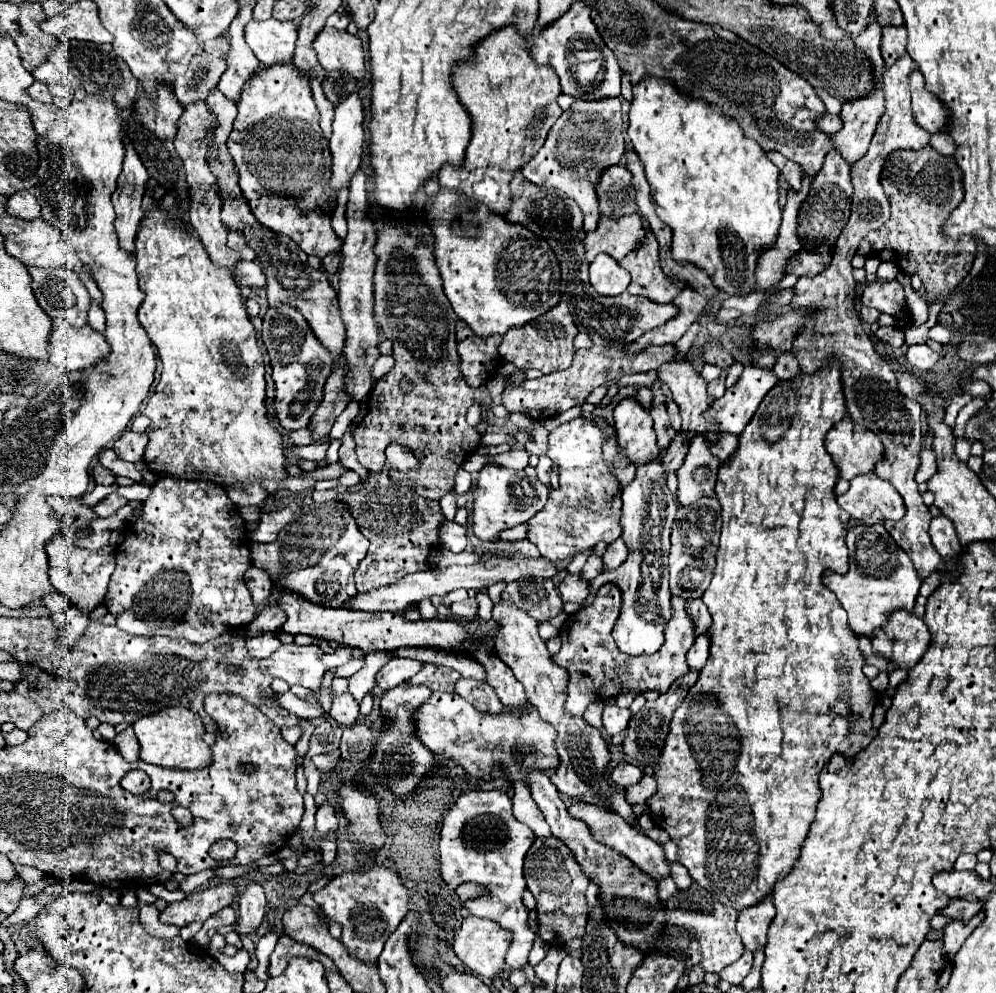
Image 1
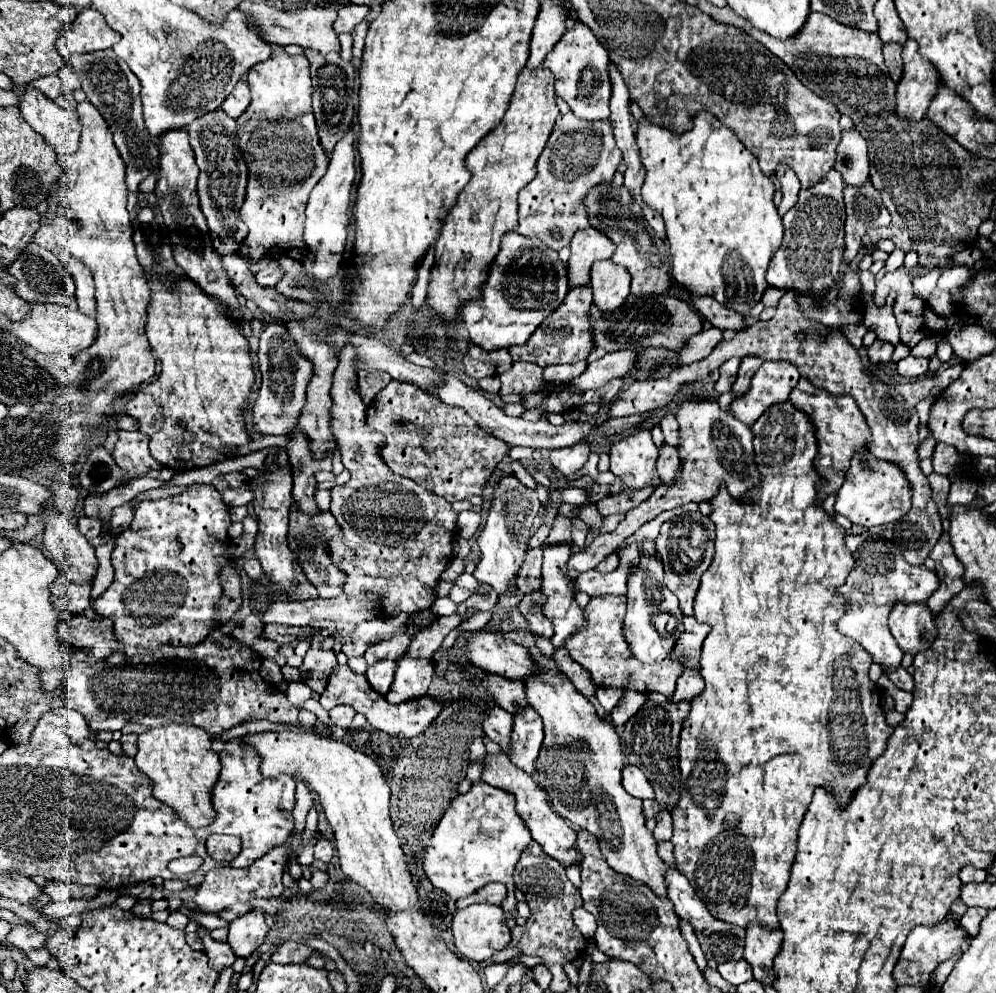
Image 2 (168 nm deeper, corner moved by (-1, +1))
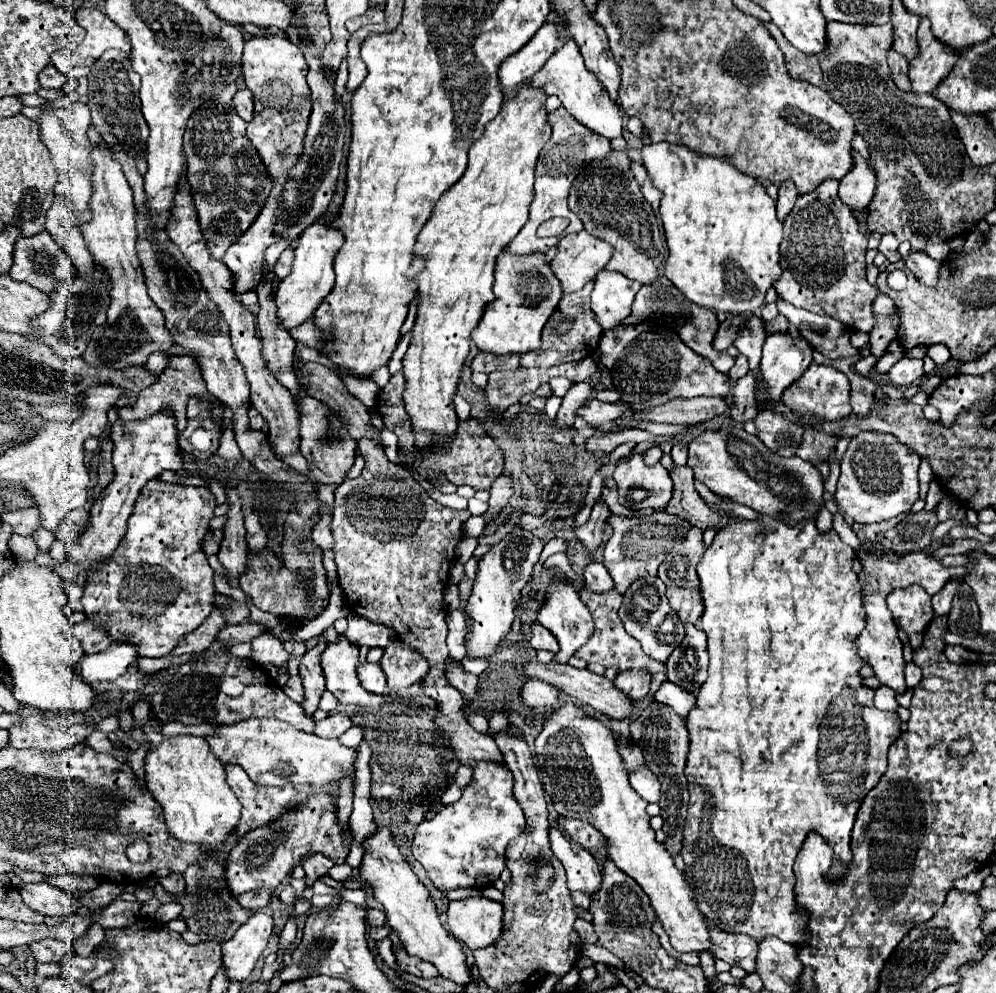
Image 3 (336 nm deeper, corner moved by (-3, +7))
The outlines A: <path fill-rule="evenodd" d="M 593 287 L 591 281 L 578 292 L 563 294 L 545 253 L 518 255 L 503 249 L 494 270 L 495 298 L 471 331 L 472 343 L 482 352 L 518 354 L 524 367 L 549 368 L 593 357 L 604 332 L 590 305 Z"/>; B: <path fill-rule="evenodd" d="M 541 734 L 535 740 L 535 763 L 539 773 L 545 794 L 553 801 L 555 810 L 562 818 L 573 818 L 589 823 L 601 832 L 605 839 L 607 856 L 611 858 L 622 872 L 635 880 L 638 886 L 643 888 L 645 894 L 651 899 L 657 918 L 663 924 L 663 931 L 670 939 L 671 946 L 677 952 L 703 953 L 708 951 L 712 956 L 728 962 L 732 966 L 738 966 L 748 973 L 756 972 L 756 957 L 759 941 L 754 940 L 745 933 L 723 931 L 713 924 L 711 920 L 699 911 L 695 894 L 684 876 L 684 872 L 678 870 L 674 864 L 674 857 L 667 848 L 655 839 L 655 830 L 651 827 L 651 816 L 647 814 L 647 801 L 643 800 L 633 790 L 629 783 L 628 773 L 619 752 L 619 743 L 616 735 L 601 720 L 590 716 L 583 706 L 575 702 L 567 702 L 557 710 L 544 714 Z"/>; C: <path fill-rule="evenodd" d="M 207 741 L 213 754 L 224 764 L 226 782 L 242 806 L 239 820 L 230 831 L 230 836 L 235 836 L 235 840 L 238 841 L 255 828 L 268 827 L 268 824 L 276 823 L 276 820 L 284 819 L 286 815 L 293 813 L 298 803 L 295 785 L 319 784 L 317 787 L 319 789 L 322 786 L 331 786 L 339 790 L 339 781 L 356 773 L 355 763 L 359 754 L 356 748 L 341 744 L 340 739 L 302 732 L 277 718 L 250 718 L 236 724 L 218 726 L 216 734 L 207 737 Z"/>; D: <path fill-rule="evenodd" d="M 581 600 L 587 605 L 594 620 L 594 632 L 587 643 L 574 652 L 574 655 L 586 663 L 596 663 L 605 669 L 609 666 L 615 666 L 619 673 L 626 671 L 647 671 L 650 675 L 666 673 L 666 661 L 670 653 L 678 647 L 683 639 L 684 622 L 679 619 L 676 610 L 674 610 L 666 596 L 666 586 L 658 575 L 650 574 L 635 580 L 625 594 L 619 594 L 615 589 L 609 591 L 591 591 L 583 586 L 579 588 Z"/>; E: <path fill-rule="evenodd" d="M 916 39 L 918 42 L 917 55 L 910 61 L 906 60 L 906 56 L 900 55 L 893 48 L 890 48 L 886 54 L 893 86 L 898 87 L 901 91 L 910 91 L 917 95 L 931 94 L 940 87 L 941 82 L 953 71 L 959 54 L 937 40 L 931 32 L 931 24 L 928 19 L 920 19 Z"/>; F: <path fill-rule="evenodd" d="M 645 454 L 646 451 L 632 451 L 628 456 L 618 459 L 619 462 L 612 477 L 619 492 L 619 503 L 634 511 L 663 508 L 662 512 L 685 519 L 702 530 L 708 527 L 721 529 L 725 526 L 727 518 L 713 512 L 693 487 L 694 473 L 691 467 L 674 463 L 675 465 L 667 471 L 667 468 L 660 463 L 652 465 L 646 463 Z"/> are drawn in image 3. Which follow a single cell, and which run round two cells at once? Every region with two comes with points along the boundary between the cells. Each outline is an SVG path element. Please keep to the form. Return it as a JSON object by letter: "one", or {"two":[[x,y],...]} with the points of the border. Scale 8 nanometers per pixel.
{"A":{"two":[[563,294],[542,328],[539,345],[534,349],[524,351],[520,355]]},"B":{"two":[[704,917],[703,920],[709,936],[709,951]]},"C":{"two":[[224,765],[226,763],[236,763],[257,783],[275,786],[291,782],[294,785]]},"D":{"two":[[623,595],[617,613],[623,627],[637,641],[641,650],[646,655],[665,663]]},"E":{"two":[[909,61],[907,76],[910,90]]},"F":{"two":[[669,471],[669,479],[672,482],[671,497],[663,507]]}}

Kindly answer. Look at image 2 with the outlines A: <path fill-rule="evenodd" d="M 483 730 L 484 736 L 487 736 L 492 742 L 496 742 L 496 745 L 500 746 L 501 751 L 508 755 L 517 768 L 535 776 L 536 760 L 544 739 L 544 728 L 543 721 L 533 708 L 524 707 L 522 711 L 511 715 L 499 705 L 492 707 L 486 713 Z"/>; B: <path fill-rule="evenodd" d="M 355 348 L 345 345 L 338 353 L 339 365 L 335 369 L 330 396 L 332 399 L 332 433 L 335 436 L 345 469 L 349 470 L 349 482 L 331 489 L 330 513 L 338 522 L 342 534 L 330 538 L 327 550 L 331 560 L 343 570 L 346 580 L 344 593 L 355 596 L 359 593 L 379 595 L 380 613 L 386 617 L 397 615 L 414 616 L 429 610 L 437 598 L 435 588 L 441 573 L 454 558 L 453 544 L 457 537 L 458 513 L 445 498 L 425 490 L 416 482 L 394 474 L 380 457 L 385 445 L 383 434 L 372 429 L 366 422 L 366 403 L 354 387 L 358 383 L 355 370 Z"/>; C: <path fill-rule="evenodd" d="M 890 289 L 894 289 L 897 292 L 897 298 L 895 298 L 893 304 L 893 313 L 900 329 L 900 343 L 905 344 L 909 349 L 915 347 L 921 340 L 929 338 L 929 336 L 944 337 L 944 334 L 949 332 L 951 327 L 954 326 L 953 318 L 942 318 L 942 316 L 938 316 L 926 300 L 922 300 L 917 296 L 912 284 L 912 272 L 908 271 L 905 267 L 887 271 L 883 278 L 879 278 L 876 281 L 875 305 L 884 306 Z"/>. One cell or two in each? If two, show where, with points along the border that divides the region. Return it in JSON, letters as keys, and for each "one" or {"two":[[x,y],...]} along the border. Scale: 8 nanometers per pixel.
{"A":{"two":[[514,715],[510,733],[510,751],[508,754]]},"B":"one","C":"one"}

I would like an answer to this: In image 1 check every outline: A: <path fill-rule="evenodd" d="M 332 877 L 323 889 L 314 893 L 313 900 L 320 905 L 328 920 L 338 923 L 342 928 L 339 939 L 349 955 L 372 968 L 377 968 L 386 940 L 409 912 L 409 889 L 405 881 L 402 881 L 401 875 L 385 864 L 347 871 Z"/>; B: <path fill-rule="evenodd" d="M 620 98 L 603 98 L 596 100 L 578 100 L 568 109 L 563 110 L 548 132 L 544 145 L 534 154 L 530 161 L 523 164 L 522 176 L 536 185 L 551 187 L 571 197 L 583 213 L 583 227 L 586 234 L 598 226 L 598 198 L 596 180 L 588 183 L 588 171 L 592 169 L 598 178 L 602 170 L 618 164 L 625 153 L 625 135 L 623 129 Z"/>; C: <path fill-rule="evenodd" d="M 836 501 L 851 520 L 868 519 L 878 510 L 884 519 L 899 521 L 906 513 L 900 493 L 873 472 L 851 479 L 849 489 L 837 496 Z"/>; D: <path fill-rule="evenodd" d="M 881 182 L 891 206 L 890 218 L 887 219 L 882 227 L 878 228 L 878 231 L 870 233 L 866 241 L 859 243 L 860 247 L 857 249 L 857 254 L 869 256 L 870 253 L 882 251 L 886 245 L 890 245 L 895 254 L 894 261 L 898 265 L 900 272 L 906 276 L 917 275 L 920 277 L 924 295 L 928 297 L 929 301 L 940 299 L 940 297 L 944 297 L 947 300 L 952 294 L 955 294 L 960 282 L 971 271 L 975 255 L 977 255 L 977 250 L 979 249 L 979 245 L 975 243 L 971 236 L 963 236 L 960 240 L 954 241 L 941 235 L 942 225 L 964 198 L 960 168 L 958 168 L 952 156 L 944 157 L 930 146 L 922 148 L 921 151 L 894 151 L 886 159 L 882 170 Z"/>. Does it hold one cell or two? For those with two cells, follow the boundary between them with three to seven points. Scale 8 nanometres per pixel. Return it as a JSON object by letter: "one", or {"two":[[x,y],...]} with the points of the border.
{"A":"one","B":"one","C":"one","D":"one"}

